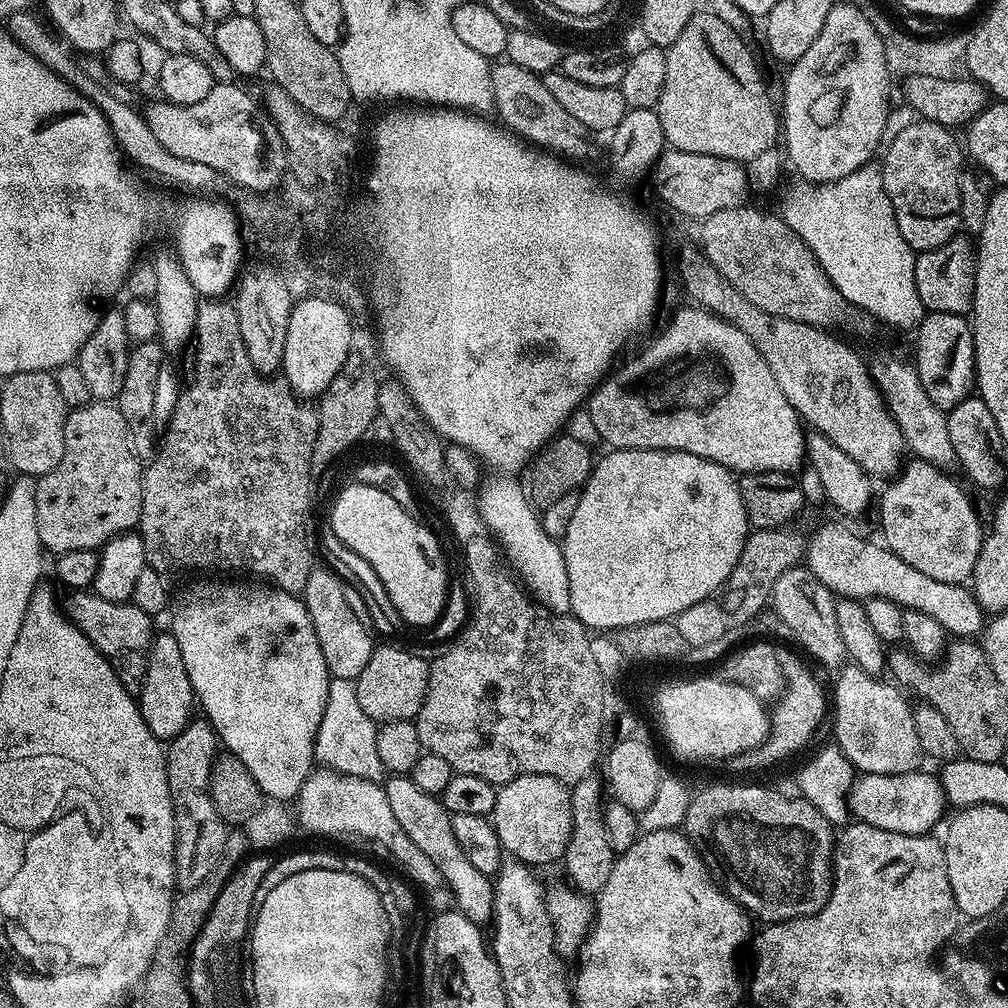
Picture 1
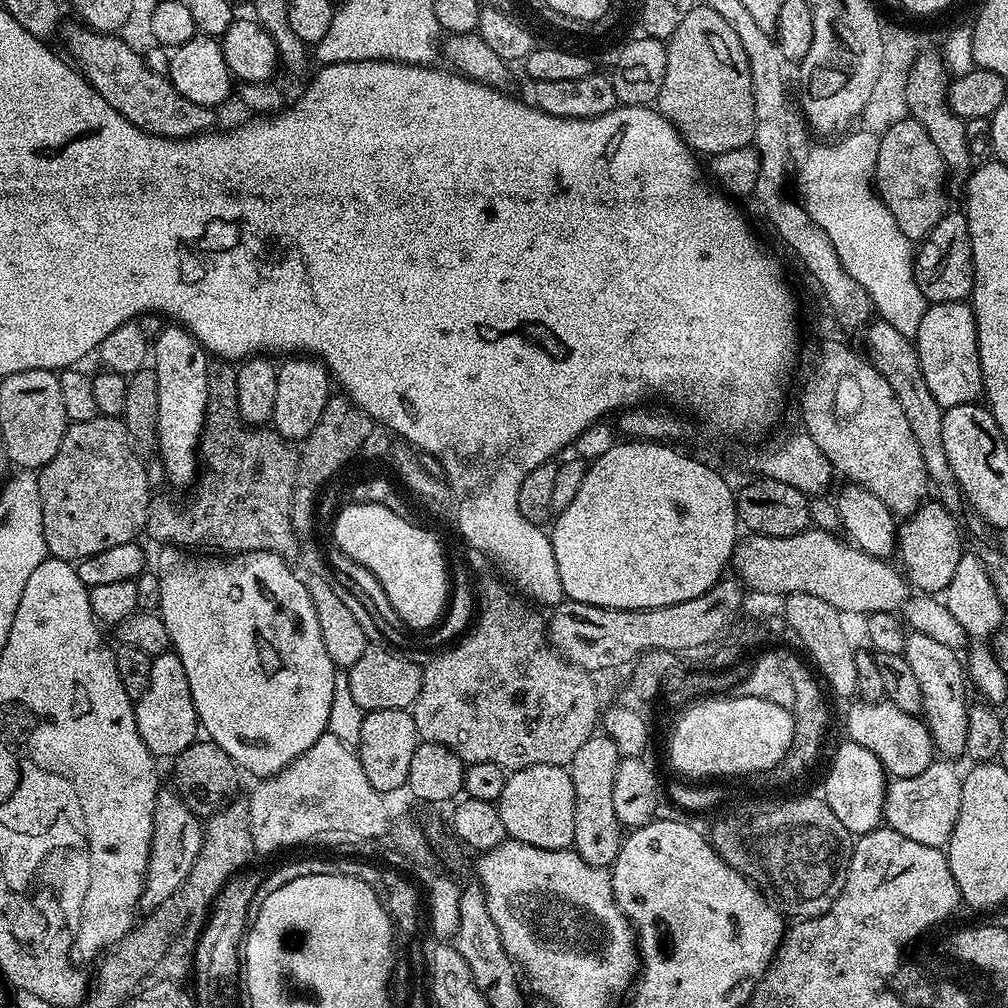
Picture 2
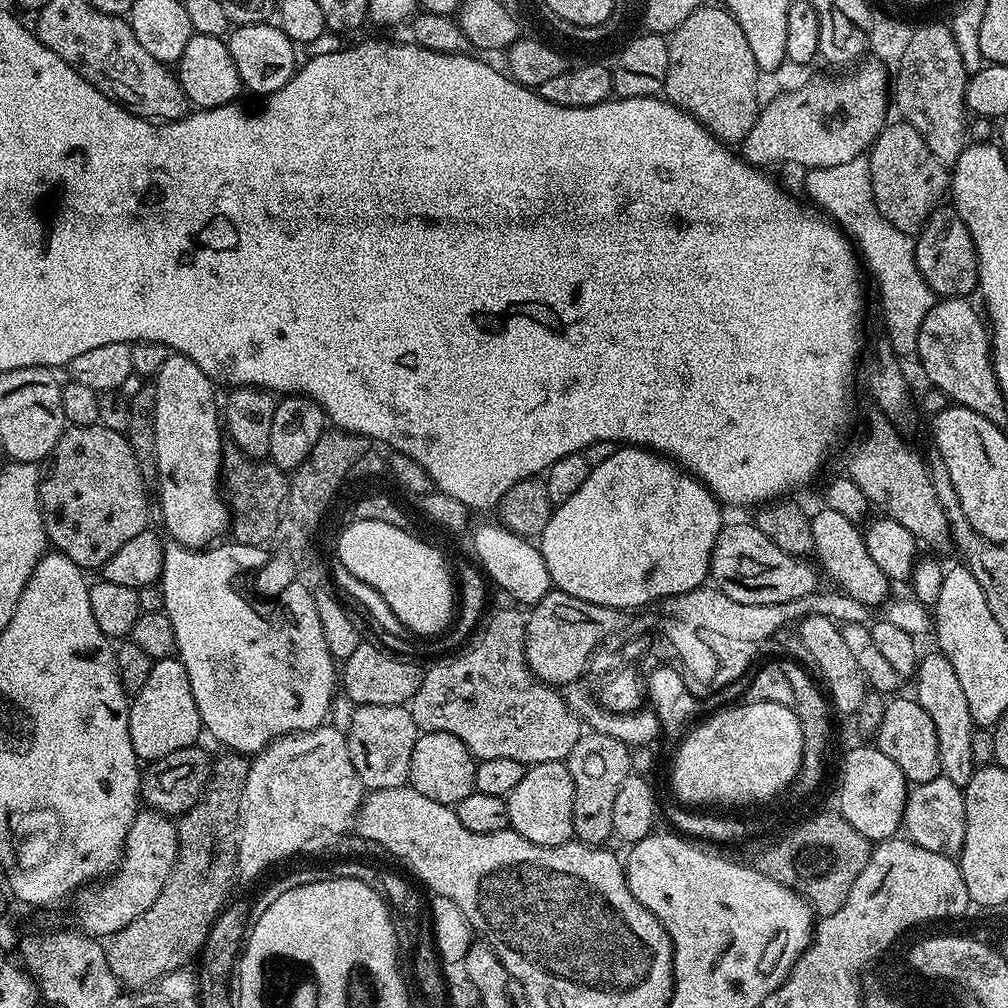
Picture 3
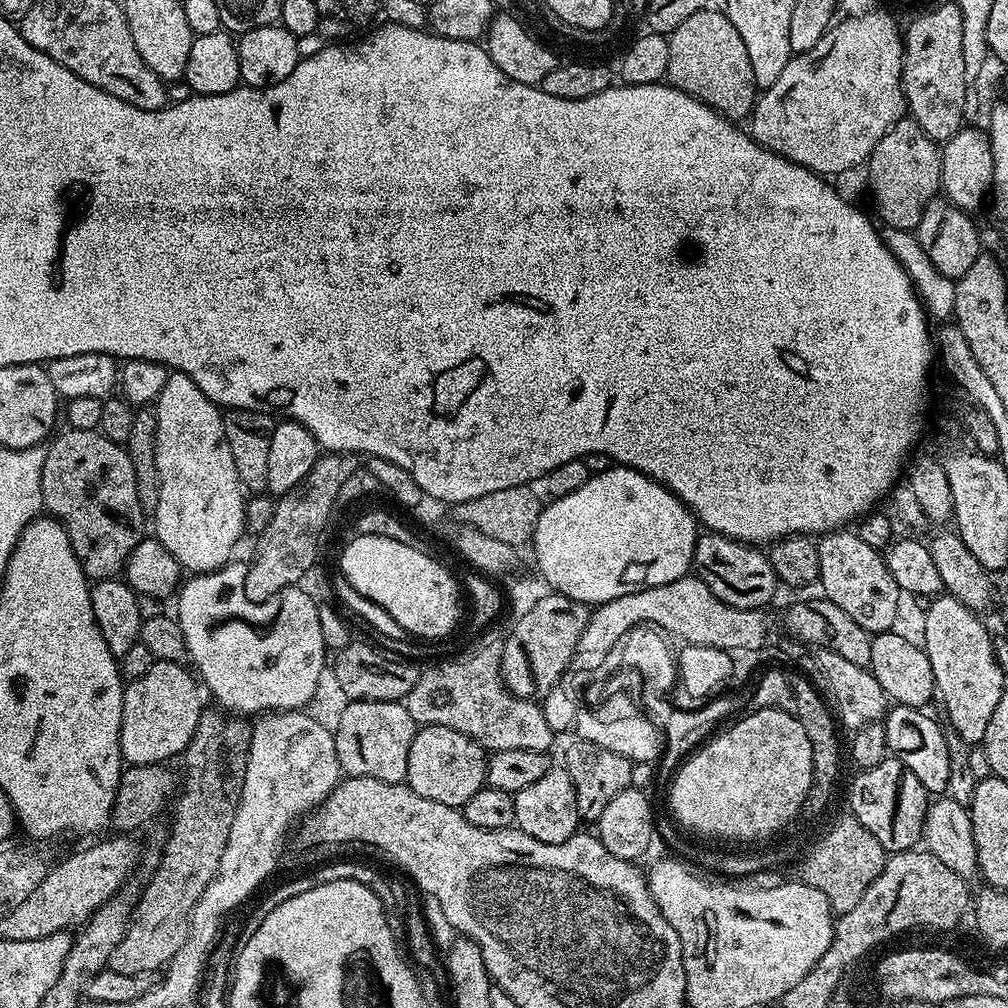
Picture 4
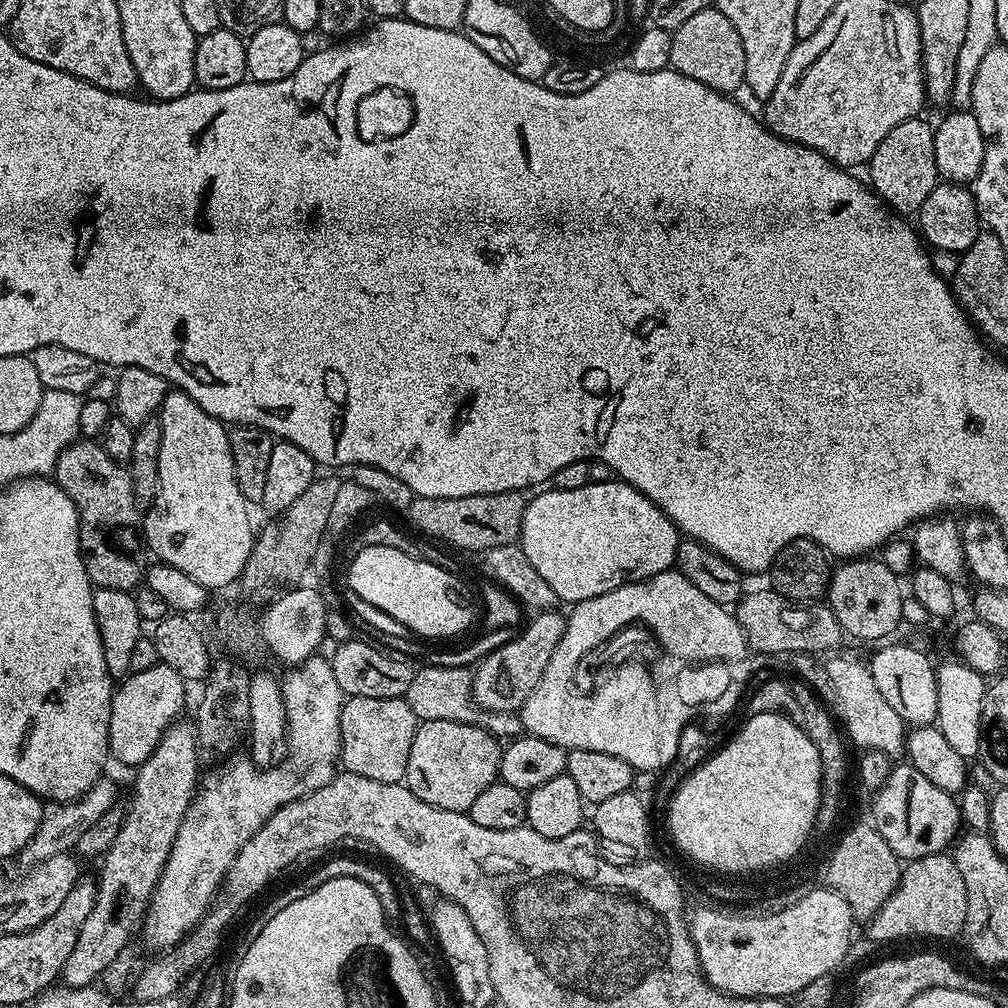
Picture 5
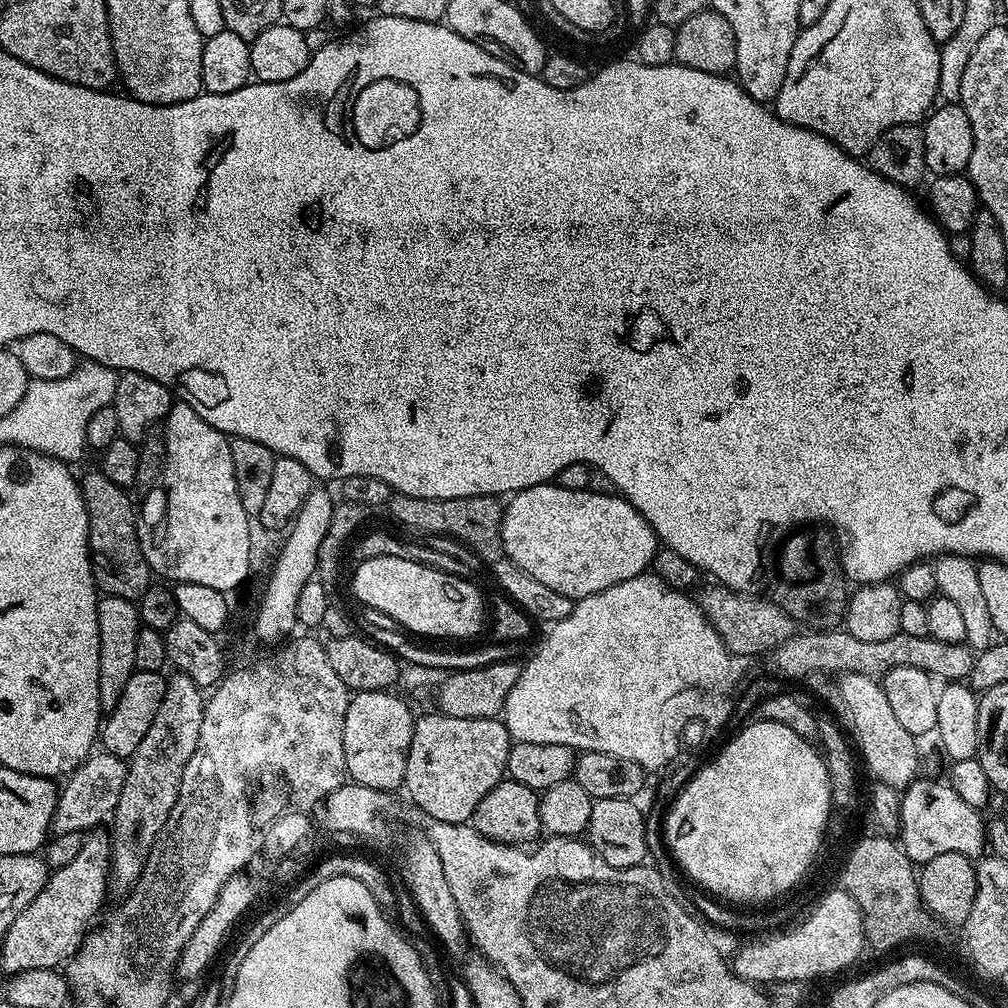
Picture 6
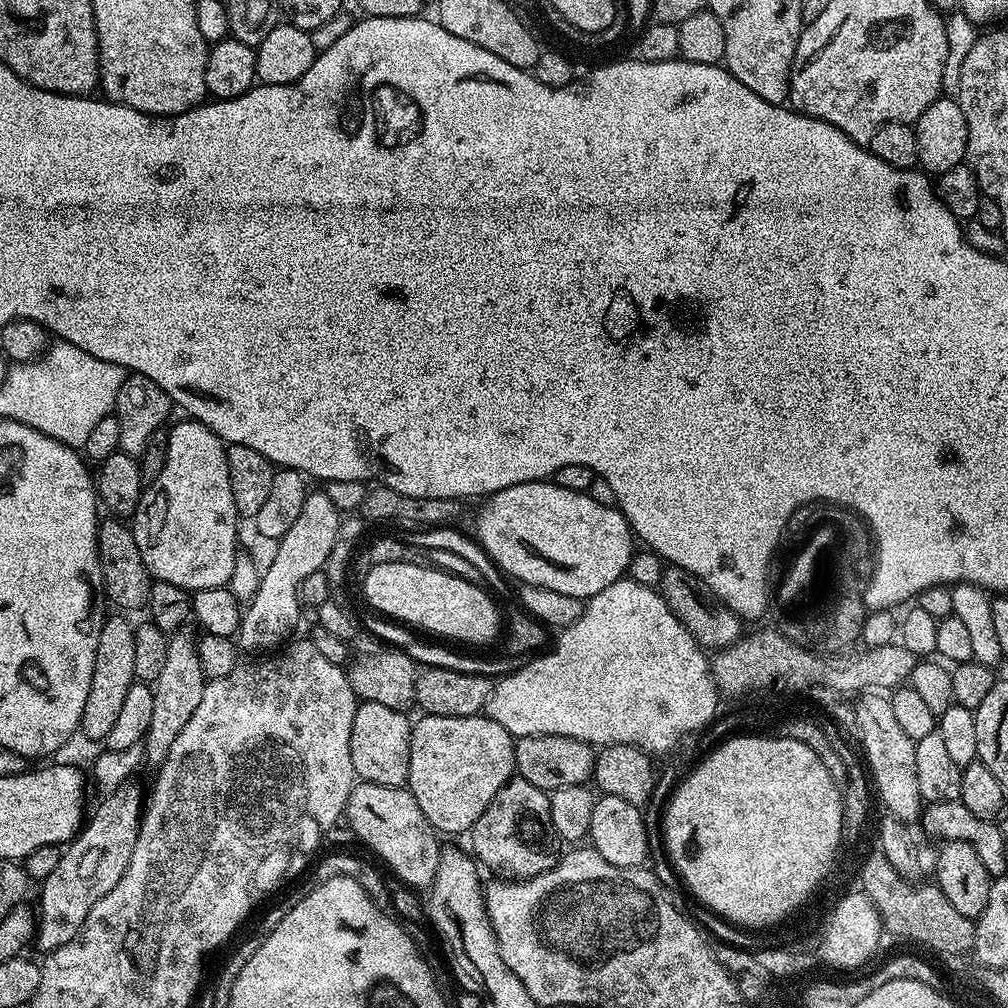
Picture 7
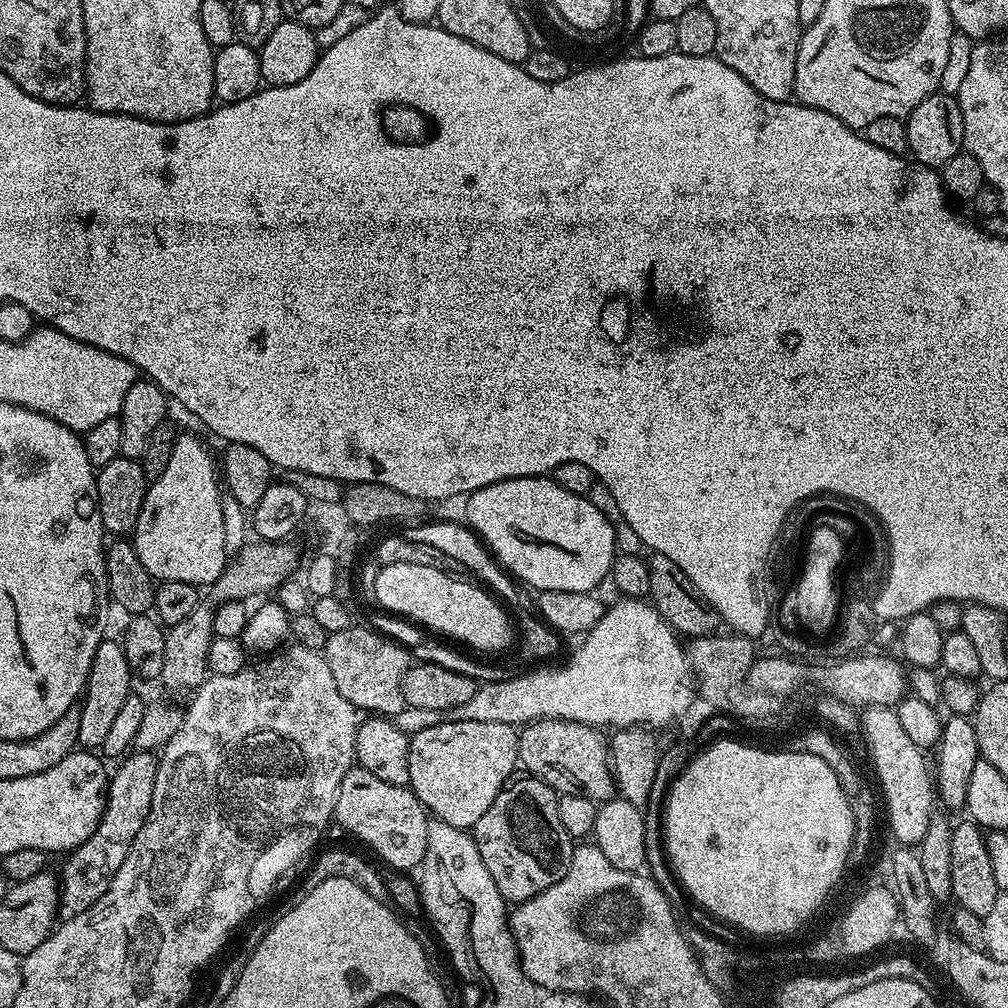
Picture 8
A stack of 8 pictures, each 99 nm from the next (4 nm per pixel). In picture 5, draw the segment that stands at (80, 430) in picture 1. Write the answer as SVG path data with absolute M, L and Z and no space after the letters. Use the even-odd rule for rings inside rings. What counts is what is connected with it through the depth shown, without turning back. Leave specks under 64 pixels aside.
M80 438L56 463L56 484L74 502L80 519L80 553L86 574L96 588L132 592L146 576L146 545L142 535L142 509L136 505L132 475L123 463L112 460L103 443Z

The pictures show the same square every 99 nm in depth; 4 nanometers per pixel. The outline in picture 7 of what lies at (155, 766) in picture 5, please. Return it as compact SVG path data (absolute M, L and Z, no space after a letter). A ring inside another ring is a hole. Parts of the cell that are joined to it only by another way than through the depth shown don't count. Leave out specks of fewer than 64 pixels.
M188 630L173 632L168 637L166 667L154 681L154 718L150 718L148 734L142 741L147 763L150 762L153 766L163 764L170 746L174 746L174 738L178 738L182 726L190 722L194 710L198 710L198 702L202 702L206 677L202 662L198 662L196 642L197 637L191 636Z

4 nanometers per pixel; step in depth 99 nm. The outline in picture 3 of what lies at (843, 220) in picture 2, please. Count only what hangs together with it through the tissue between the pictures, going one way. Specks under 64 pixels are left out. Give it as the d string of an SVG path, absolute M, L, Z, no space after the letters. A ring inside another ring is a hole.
M867 157L844 162L839 166L809 169L805 176L809 196L852 240L867 271L869 268L874 276L886 324L888 347L895 353L901 365L908 368L919 367L917 335L926 314L934 306L936 295L929 290L928 283L917 268L915 239L891 226L877 208Z

